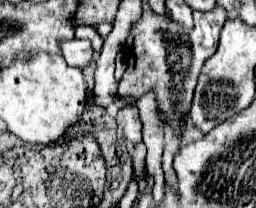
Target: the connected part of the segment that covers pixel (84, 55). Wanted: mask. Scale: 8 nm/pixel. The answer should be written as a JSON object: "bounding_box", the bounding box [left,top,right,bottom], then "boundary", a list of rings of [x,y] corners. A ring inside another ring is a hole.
{"bounding_box":[60,40,94,68],"boundary":[[[60,40],[60,50],[68,66],[78,66],[84,68],[94,60],[94,52],[88,40]]]}

